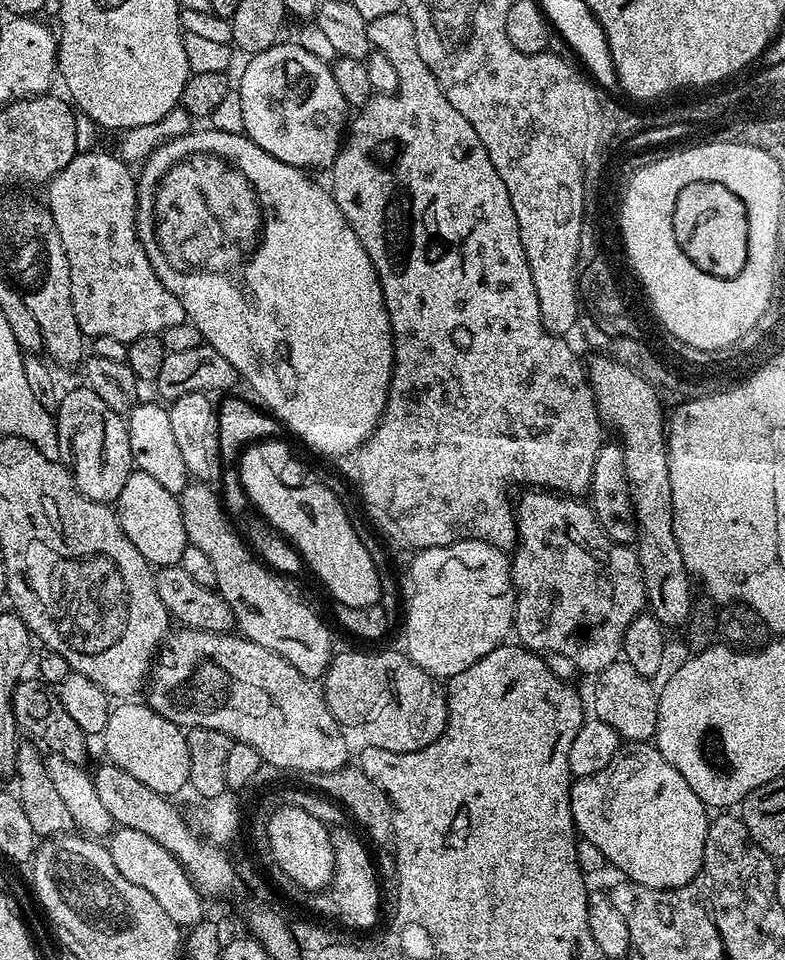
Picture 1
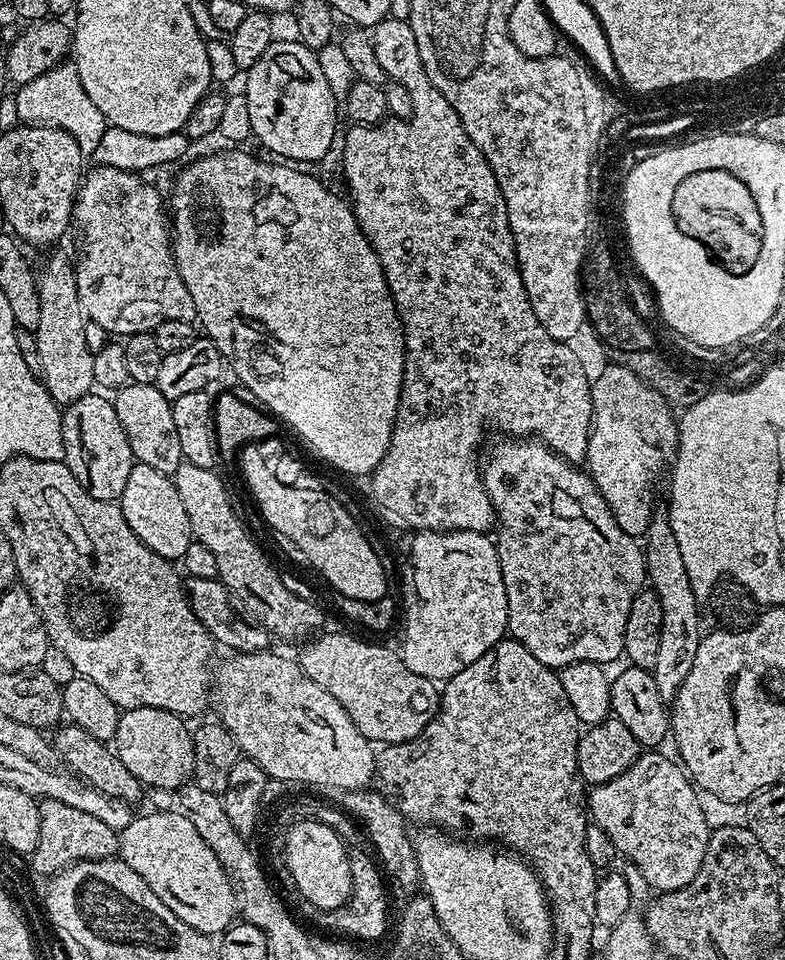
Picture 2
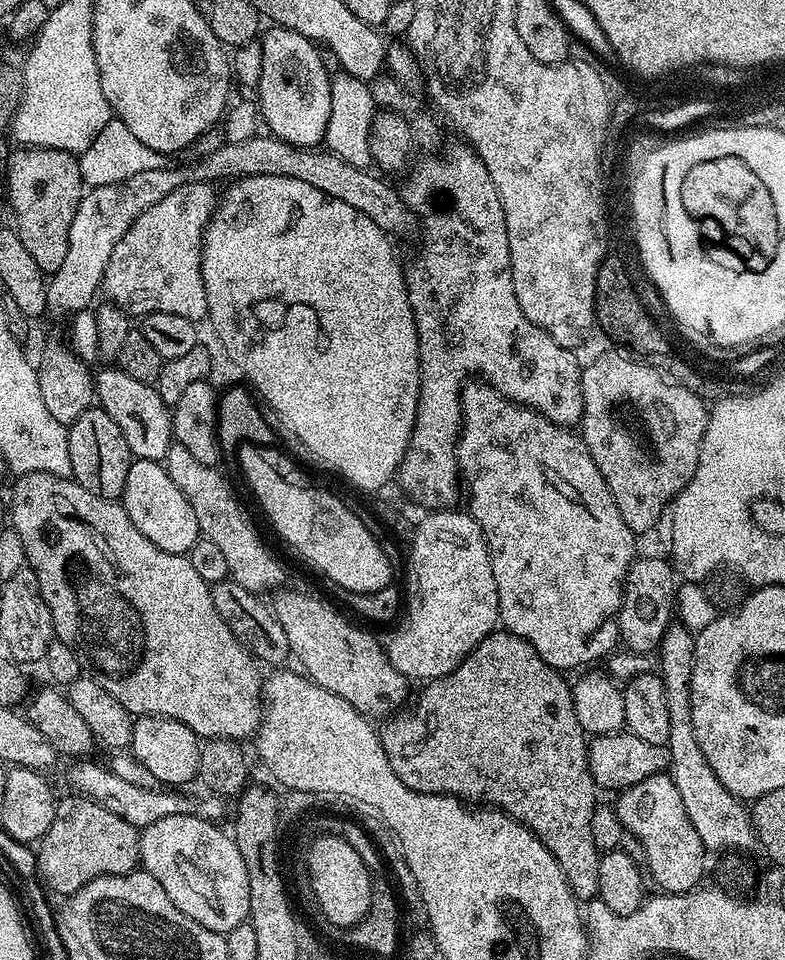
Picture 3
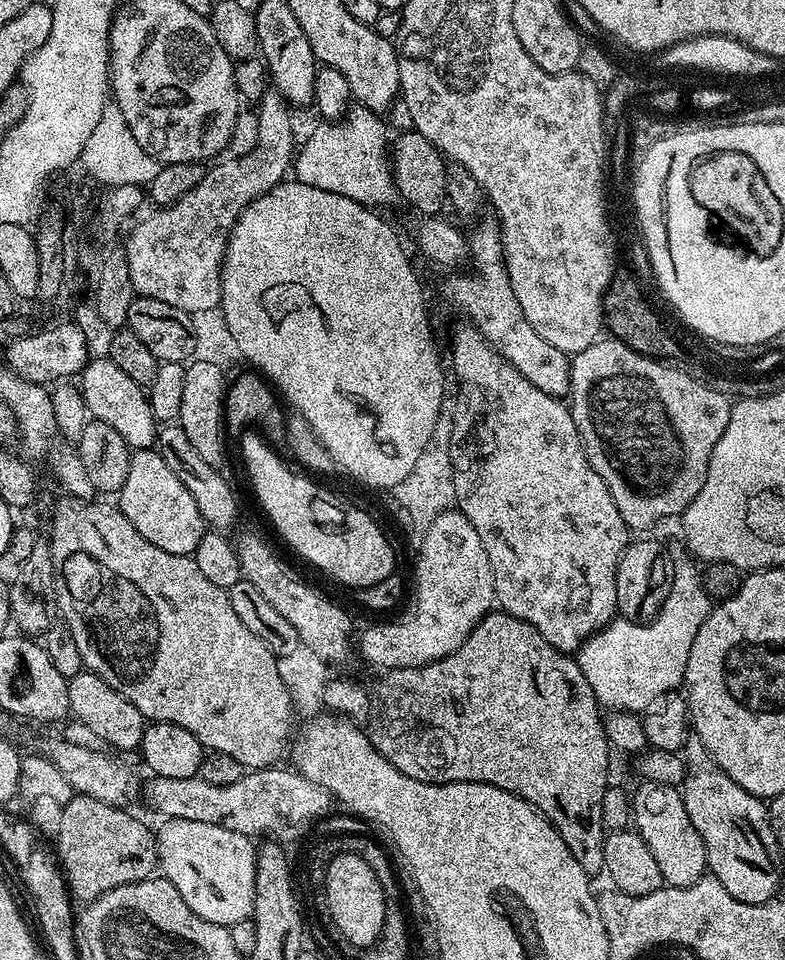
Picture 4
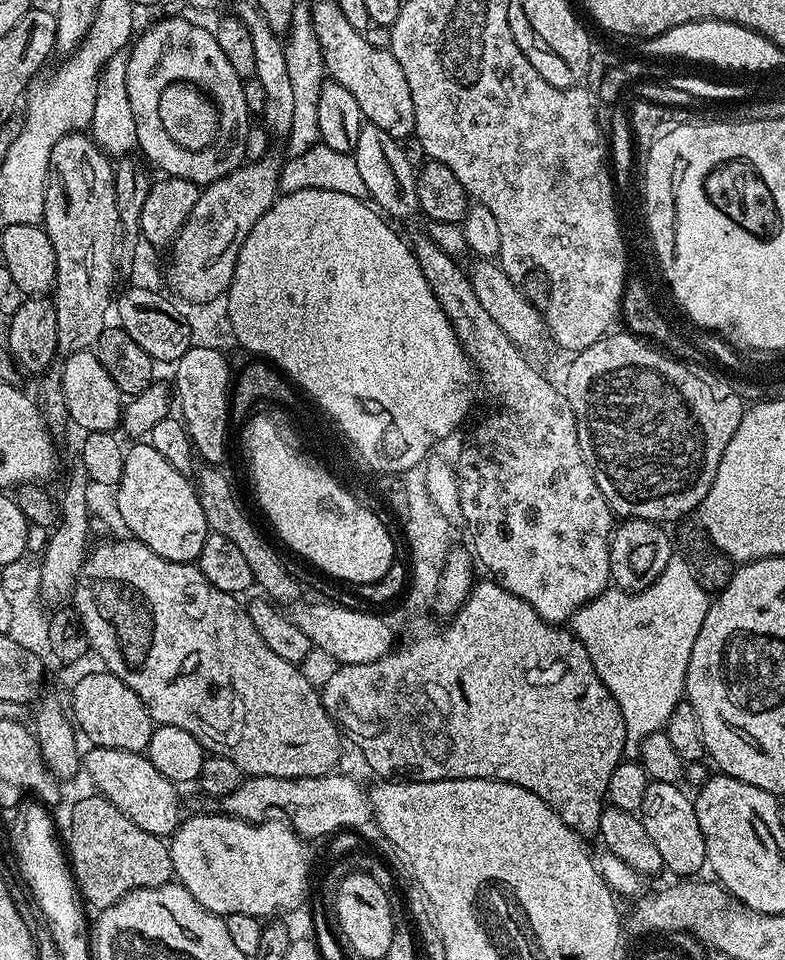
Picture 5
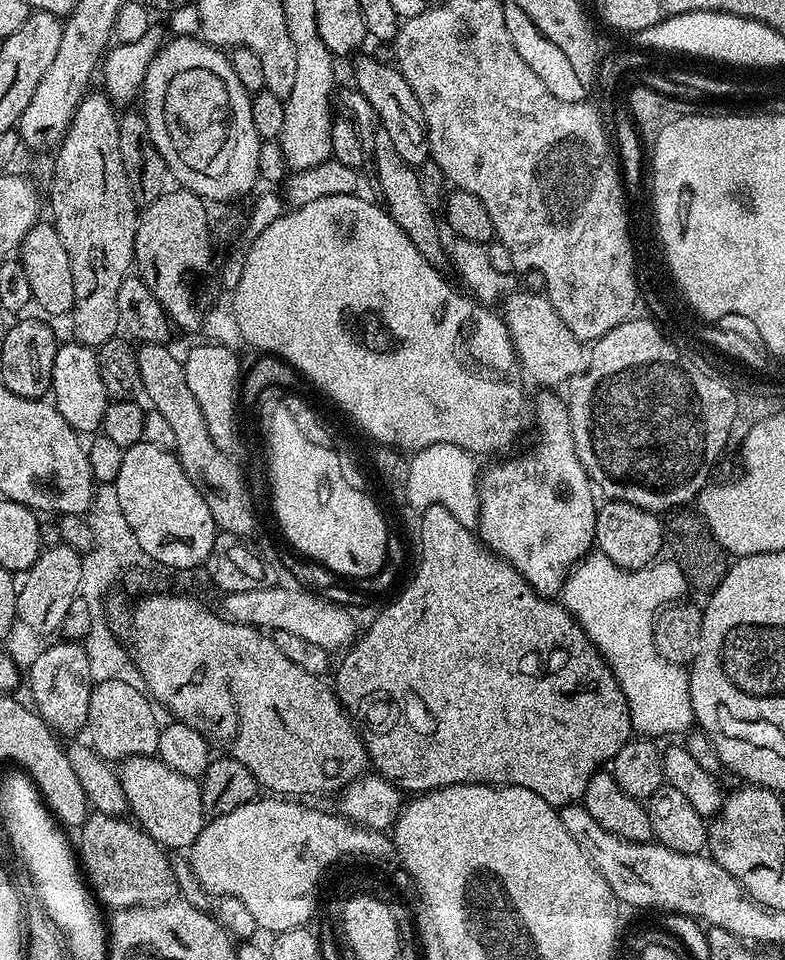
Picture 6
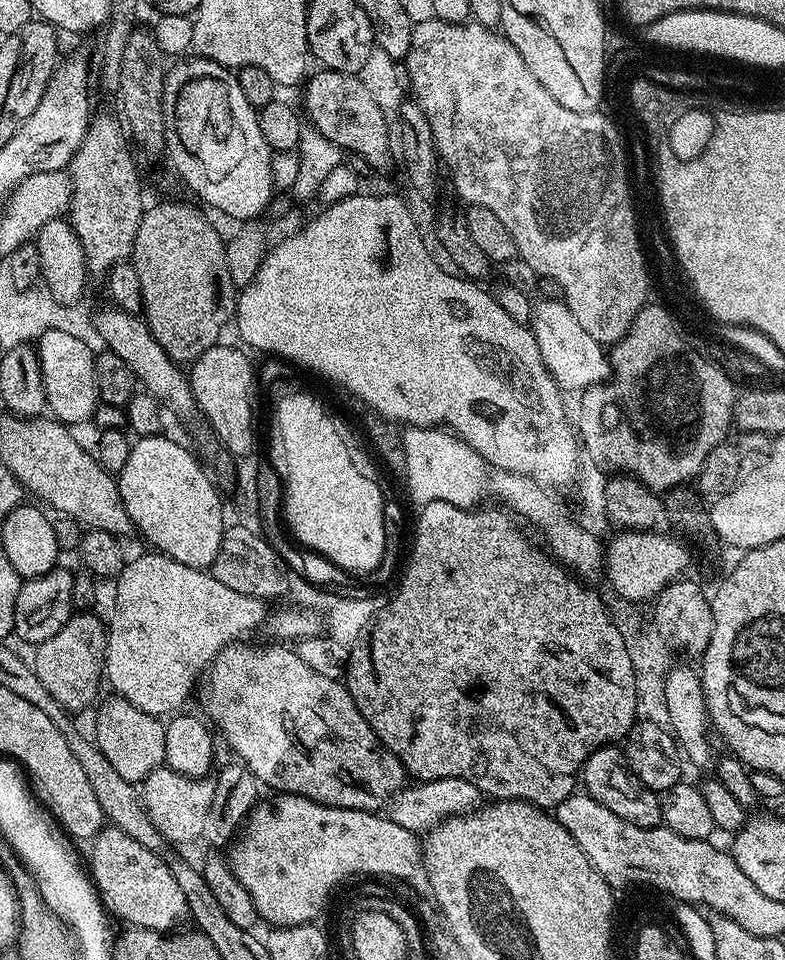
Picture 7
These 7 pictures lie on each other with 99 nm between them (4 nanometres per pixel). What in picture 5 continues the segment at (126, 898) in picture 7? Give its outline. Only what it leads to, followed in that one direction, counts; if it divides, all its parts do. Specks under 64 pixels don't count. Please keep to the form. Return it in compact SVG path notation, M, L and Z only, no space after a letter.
M91 794L92 796L84 796L72 808L72 817L68 820L68 840L66 836L66 855L72 865L72 876L76 880L76 887L80 894L80 899L89 909L99 910L114 906L114 902L118 902L126 893L133 892L139 888L153 888L154 886L162 886L169 883L173 879L174 873L172 870L172 850L171 847L161 837L152 836L142 827L135 825L122 811L118 810L117 806L112 805L108 800L104 799L99 794Z

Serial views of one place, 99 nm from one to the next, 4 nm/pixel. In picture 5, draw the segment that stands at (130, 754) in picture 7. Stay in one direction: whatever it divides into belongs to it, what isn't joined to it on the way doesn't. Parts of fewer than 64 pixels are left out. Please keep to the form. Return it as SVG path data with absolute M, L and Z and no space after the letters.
M105 670L86 674L74 684L76 685L72 688L70 716L75 727L82 733L83 739L85 736L89 740L89 745L147 753L154 725L142 698L138 698L138 694L134 694L134 690L130 690L130 686L122 682L122 678Z

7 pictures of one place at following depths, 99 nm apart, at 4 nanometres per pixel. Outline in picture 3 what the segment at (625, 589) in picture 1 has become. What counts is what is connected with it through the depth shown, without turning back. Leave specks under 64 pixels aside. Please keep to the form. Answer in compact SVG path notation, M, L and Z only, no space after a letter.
M472 378L465 383L464 389L460 392L460 434L456 437L456 464L466 485L467 511L480 523L488 547L490 566L494 570L494 586L498 590L500 624L518 638L528 640L530 646L538 650L540 657L551 668L565 670L564 668L576 668L579 664L592 664L595 660L603 661L617 647L620 638L620 628L613 621L620 612L620 603L624 597L624 582L637 555L638 536L628 529L626 522L622 522L622 514L618 514L618 506L610 494L610 486L606 486L606 478L602 478L602 470L598 470L598 466L590 458L590 450L583 439L575 431L550 422L535 408L516 404L489 384L485 384L483 380Z

